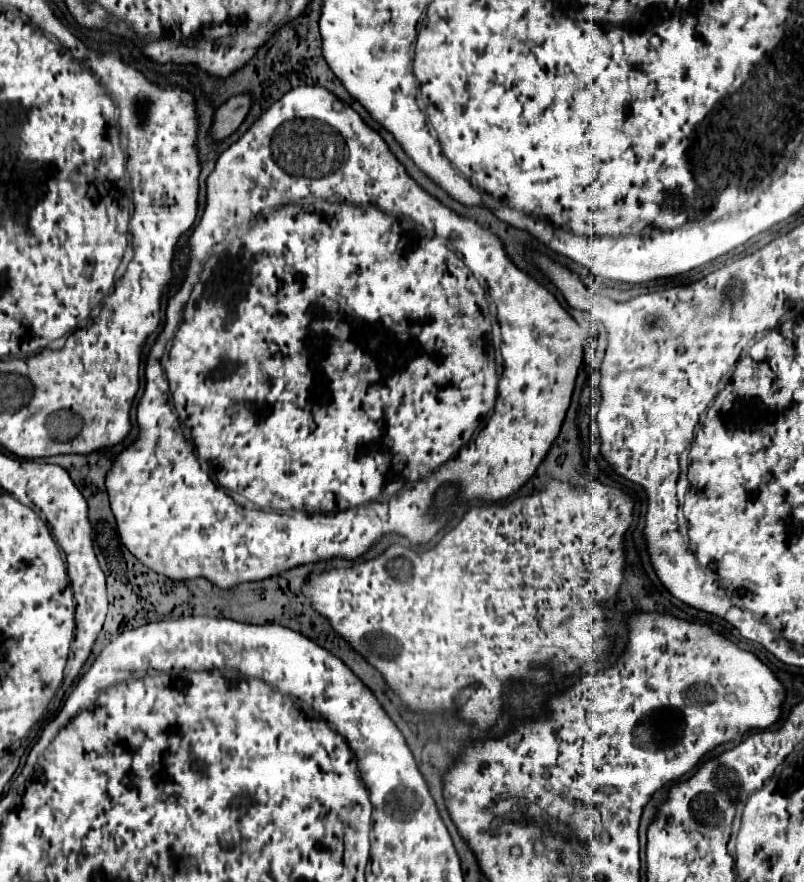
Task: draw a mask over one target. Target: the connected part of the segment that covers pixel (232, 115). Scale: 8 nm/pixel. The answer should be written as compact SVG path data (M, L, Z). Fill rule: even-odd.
M240 92L240 94L232 96L226 104L222 104L216 110L212 136L214 138L230 136L242 124L248 110L250 110L250 92Z

